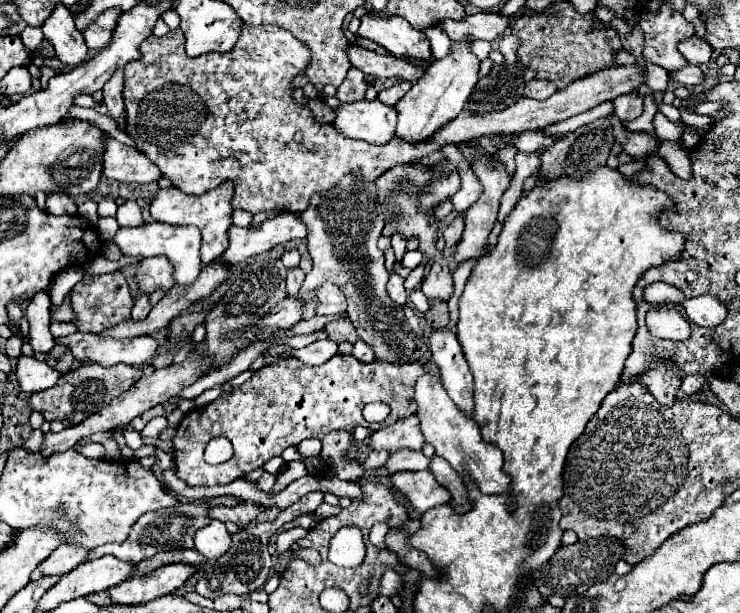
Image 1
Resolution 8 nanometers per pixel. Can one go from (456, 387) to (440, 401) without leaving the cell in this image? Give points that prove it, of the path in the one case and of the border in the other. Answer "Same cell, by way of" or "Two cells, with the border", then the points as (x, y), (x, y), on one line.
Two cells, with the border (440, 377), (442, 384), (445, 386), (446, 392), (454, 401), (454, 404), (456, 404), (456, 406), (458, 406), (458, 408), (467, 417), (473, 417)

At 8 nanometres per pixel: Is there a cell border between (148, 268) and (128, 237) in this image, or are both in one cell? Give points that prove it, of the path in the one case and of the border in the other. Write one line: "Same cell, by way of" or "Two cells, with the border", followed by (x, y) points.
Two cells, with the border (144, 257), (164, 255), (168, 258), (174, 267), (173, 277), (175, 285)

